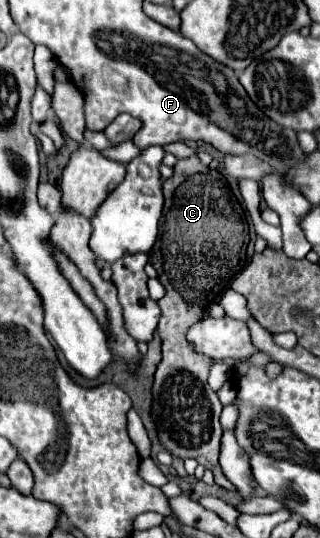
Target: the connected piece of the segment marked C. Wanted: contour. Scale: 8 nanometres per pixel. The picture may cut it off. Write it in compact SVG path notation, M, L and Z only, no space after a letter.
M197 155L181 159L175 165L175 175L163 183L163 195L163 219L159 223L155 249L149 257L159 273L159 281L167 289L167 295L157 301L161 307L161 323L157 331L163 341L163 359L157 367L153 383L153 419L159 431L159 441L171 455L187 459L191 453L191 457L195 457L203 467L213 471L219 487L237 491L219 467L219 447L223 435L219 425L221 403L217 393L207 385L211 363L207 357L195 355L195 351L187 347L185 333L195 319L203 317L205 307L219 297L219 291L227 289L231 277L245 265L249 227L245 213L231 193L225 177L219 171L213 173L203 167Z

